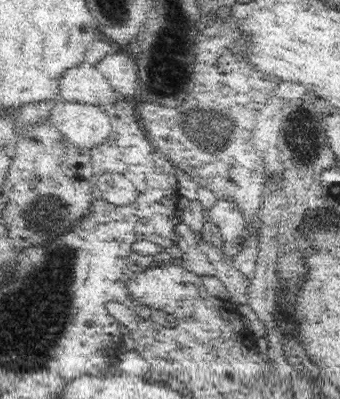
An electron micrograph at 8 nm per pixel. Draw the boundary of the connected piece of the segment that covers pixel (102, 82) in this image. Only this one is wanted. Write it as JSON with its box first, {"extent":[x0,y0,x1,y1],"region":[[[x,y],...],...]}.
{"extent":[59,60,115,104],"region":[[[85,60],[65,69],[59,78],[61,100],[108,104],[115,99],[114,91],[104,74]]]}

